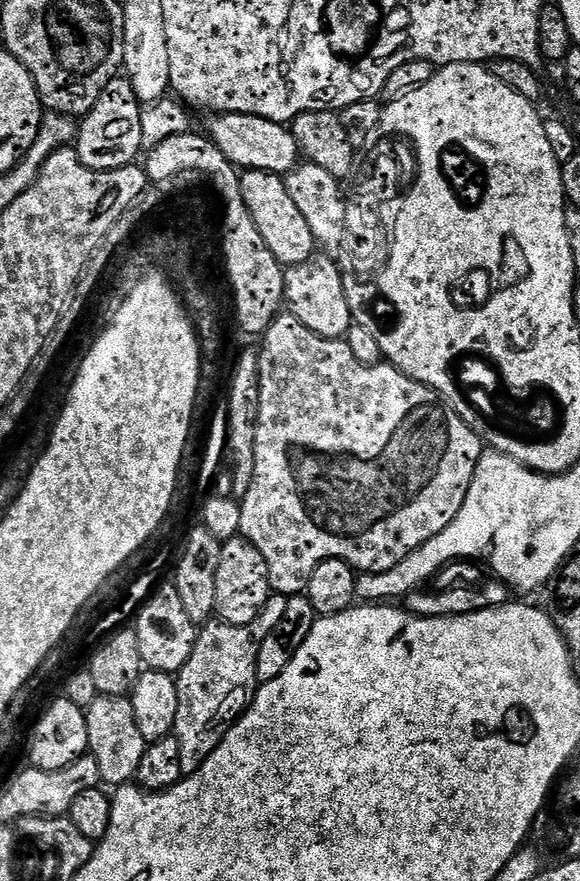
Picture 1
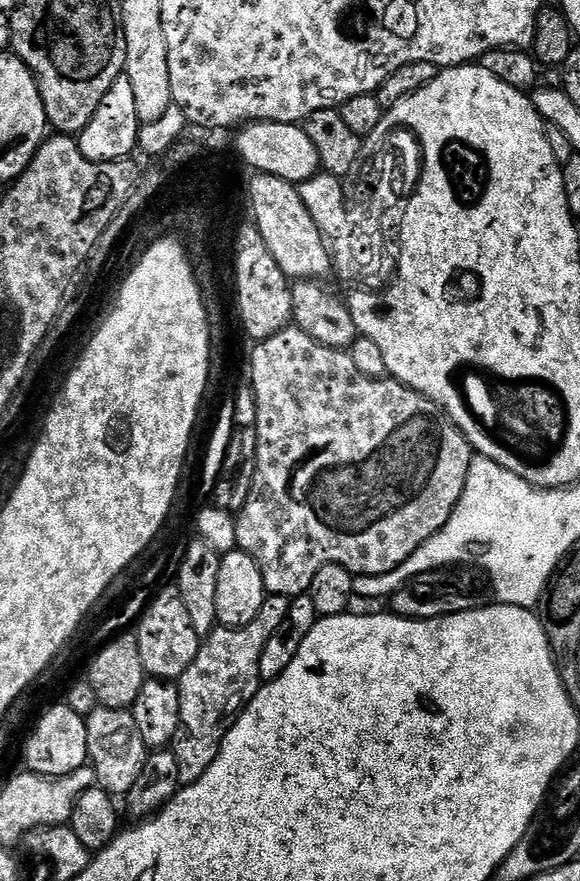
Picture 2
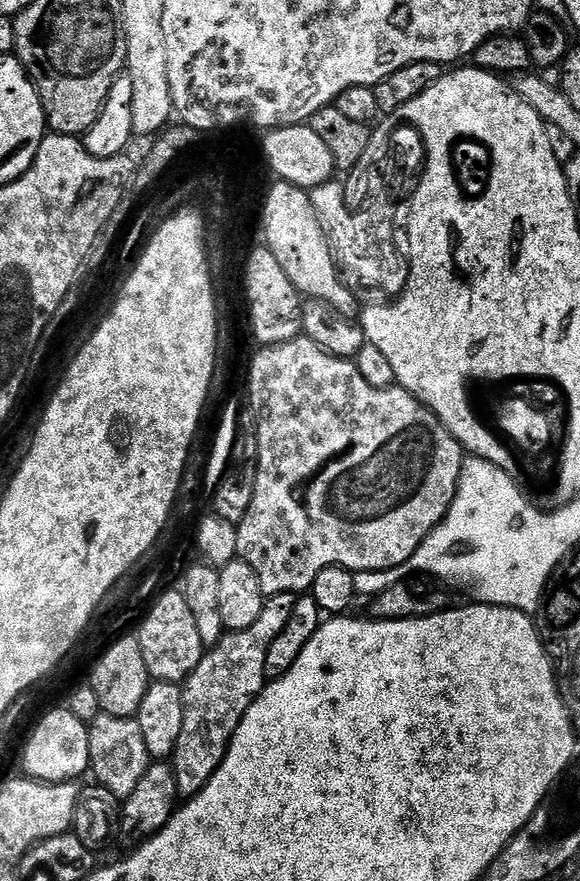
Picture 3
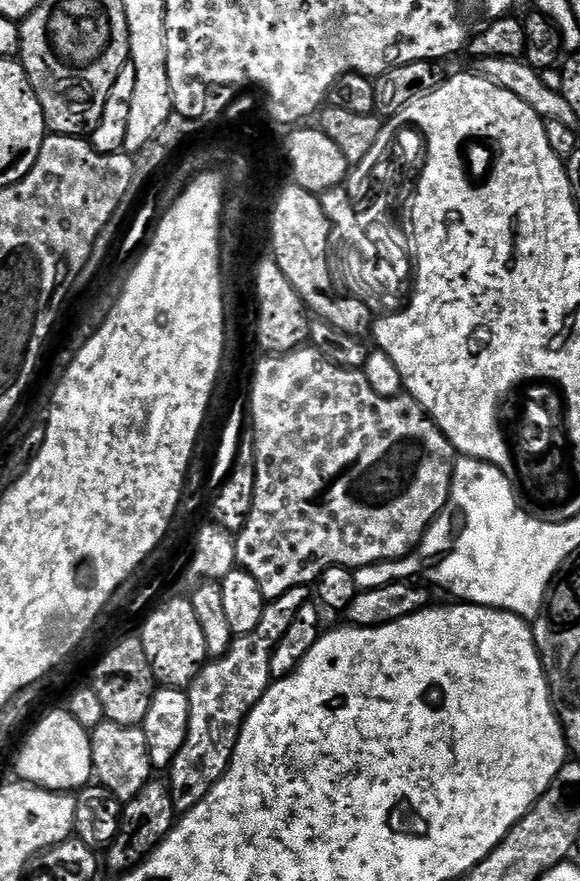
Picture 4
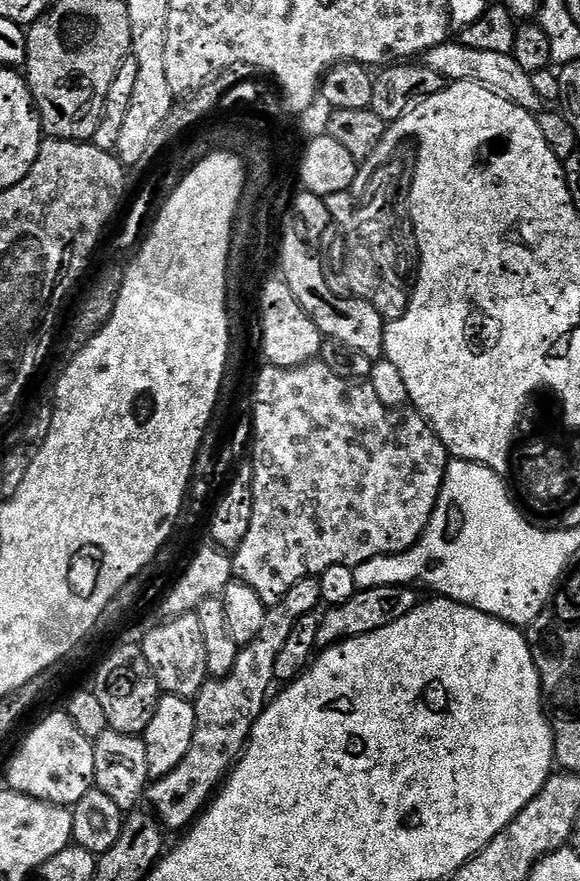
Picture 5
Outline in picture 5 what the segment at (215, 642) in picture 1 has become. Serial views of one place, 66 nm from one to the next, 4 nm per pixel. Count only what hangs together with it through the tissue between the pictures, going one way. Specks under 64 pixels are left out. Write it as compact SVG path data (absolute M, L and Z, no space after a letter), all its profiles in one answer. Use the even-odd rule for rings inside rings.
M319 579L300 580L278 603L269 607L262 630L258 630L251 644L241 647L234 670L225 676L208 679L194 697L196 729L190 754L186 754L173 772L159 777L146 793L147 803L152 803L151 811L165 829L187 829L208 807L214 793L240 759L256 720L265 710L276 680L274 662L278 662L278 654L286 647L298 618L317 611L321 604Z

